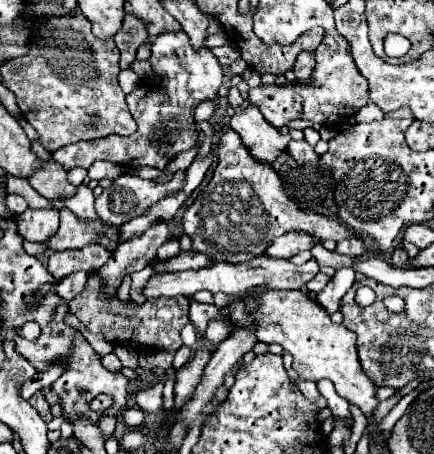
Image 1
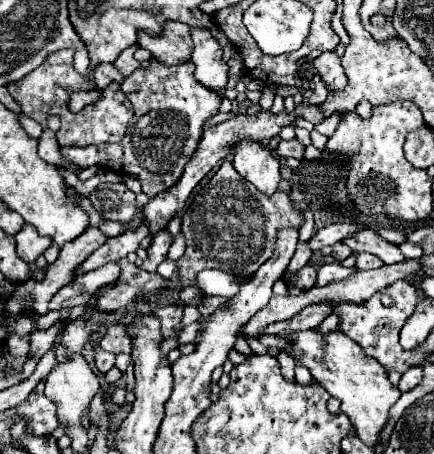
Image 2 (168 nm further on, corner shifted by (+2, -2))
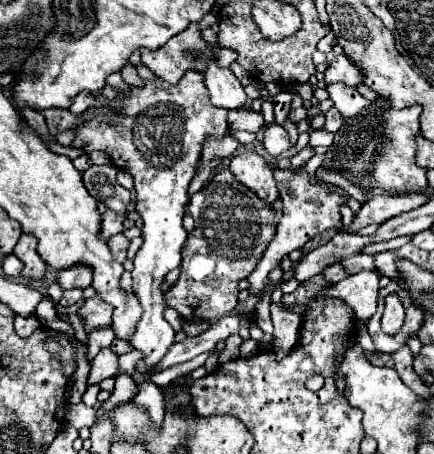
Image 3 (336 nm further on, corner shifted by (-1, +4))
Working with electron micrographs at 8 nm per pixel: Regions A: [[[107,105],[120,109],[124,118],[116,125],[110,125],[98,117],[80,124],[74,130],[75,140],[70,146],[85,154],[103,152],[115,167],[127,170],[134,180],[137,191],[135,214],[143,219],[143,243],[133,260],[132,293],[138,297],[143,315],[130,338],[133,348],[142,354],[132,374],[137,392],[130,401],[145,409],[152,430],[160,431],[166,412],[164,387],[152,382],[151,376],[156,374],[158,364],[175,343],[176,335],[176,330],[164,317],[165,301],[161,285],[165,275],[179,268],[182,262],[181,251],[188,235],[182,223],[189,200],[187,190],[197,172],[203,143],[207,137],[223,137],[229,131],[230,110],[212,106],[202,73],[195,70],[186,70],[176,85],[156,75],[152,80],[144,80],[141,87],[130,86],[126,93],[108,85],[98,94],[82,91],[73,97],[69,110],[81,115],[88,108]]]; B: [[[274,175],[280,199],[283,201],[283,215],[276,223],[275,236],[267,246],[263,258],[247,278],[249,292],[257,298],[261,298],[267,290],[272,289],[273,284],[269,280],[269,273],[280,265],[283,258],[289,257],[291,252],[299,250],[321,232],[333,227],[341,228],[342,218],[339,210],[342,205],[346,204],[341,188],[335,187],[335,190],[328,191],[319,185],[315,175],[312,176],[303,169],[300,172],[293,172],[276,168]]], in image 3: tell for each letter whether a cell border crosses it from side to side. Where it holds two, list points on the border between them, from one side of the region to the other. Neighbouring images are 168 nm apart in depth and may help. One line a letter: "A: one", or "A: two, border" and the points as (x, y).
A: one
B: one

